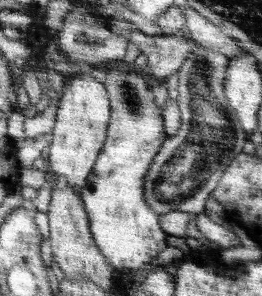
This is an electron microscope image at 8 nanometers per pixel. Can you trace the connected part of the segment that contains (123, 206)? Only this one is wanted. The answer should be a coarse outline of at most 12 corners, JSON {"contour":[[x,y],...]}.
{"contour":[[106,69],[114,125],[80,191],[116,270],[167,248],[145,176],[168,140],[146,73]]}

